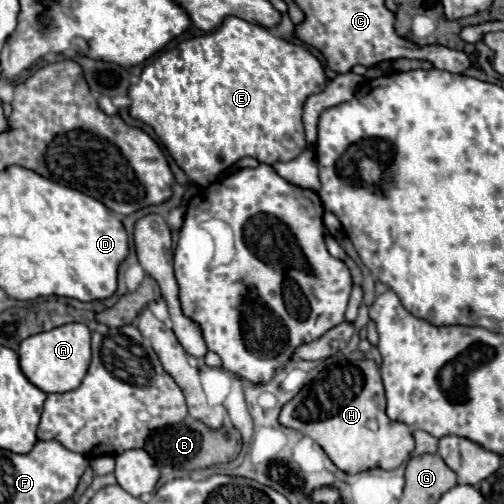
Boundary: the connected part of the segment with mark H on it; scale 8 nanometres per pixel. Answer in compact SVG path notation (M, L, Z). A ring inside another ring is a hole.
M372 359L358 363L342 361L318 373L314 381L304 385L300 393L288 401L280 411L280 425L312 437L332 463L344 473L360 473L366 469L396 469L402 465L412 449L414 437L404 423L386 417L386 399L378 365Z

